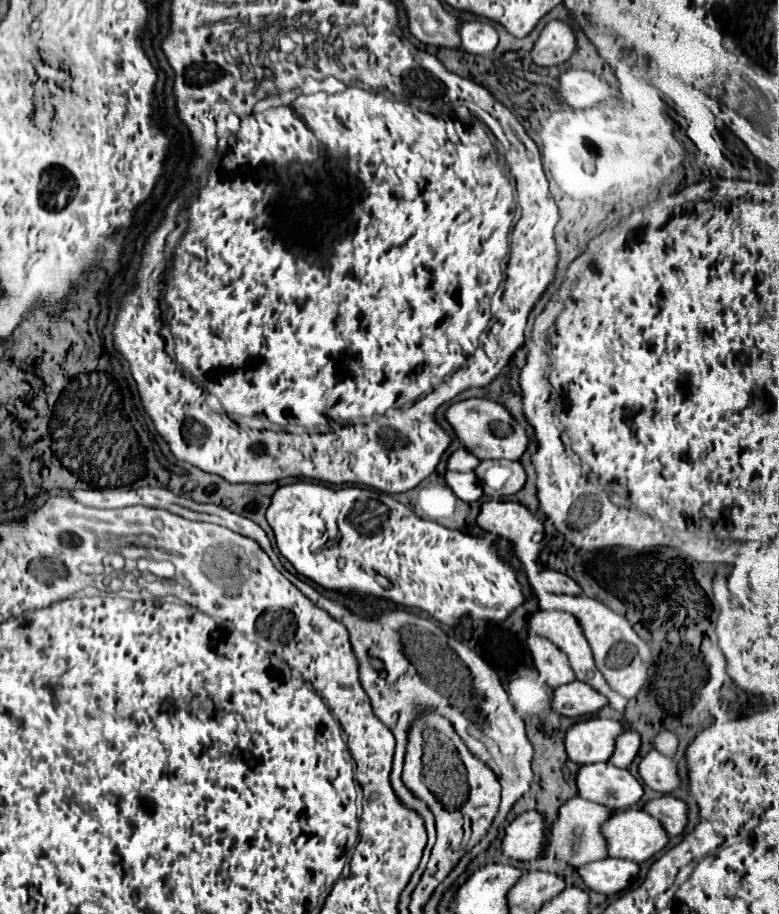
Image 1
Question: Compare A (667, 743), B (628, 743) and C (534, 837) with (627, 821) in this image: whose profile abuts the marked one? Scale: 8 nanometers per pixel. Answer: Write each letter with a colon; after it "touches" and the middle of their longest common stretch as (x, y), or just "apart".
A: apart
B: apart
C: apart

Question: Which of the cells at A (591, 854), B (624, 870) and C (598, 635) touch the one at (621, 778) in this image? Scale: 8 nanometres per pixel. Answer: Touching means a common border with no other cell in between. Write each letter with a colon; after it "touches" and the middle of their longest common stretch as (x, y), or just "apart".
A: touches (595, 801)
B: apart
C: apart

